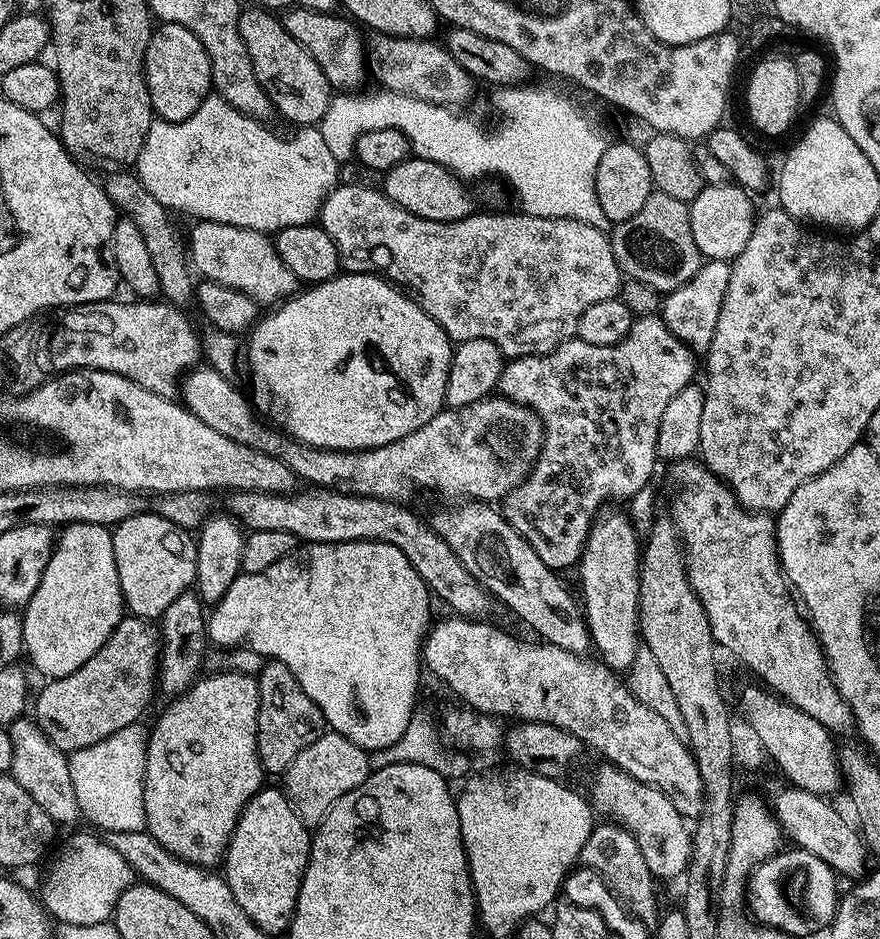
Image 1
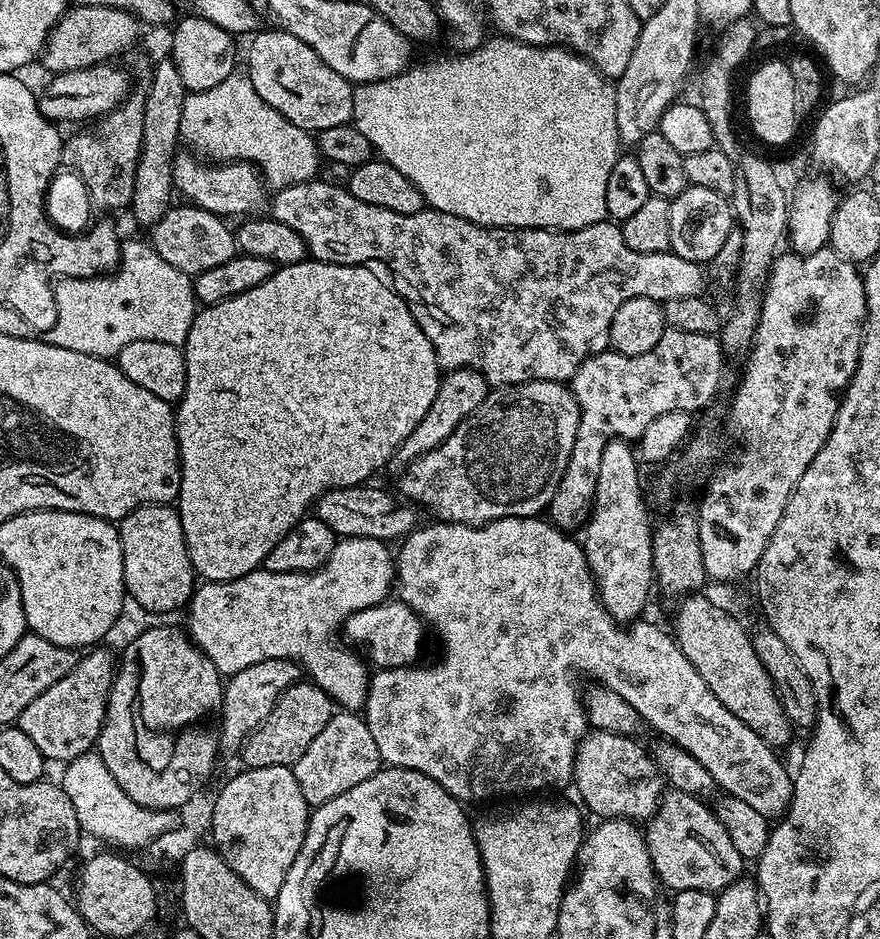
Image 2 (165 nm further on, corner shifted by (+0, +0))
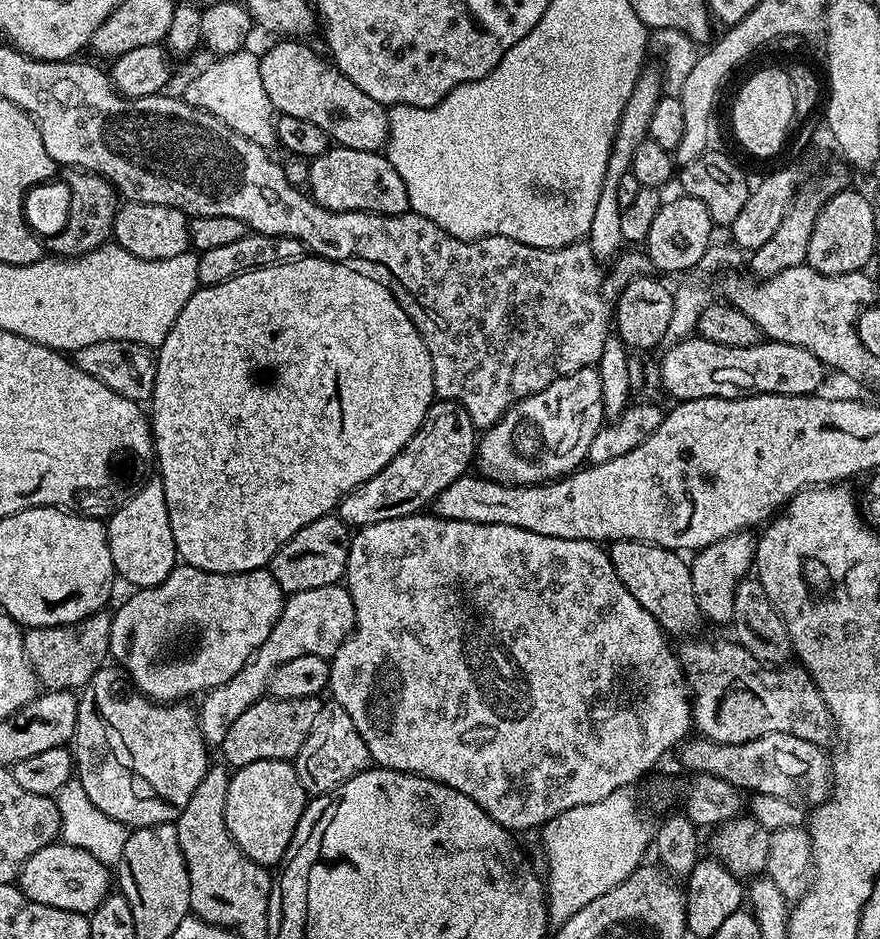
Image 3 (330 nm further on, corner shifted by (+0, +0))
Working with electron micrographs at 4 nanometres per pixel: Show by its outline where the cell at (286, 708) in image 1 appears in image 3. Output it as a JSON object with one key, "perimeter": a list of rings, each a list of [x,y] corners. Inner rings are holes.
{"perimeter":[[[303,696],[289,700],[255,700],[250,707],[242,710],[242,714],[234,721],[234,726],[226,730],[226,738],[218,746],[219,751],[224,751],[223,763],[229,769],[235,770],[250,766],[250,762],[263,760],[295,761],[298,750],[302,750],[306,742],[306,734],[310,734],[314,722],[318,719],[321,703],[320,696]]]}

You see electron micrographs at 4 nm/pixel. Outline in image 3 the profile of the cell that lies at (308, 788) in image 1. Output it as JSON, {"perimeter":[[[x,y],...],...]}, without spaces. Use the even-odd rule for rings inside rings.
{"perimeter":[[[324,702],[320,705],[318,719],[310,734],[306,734],[306,742],[302,750],[298,750],[294,763],[298,782],[302,782],[309,797],[315,798],[333,792],[342,786],[342,782],[367,770],[371,760],[370,750],[366,750],[366,742],[362,742],[362,734],[358,734],[358,730],[354,730],[354,722],[350,722],[350,714],[346,714],[346,710],[334,702]]]}

